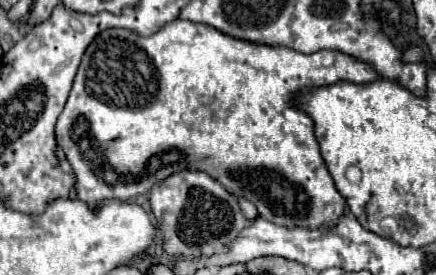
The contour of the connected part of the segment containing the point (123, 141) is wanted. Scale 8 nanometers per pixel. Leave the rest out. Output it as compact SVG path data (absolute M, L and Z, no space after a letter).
M189 20L169 22L151 36L139 36L137 32L129 32L125 28L107 28L93 40L93 44L89 44L83 54L79 72L73 82L73 90L69 94L65 110L57 120L55 136L57 144L63 148L67 160L75 170L77 198L85 200L85 204L93 204L93 208L97 208L101 200L133 200L153 188L153 184L165 180L165 176L171 176L173 172L199 170L209 174L231 194L253 202L263 220L273 220L273 224L285 224L285 228L297 228L297 224L301 224L301 228L329 228L329 224L337 224L337 220L341 220L341 216L345 214L347 200L339 194L331 174L325 168L325 160L313 132L313 122L309 120L309 116L305 116L305 112L293 108L293 92L297 92L297 88L305 88L305 84L333 84L333 80L353 80L353 84L365 84L365 80L377 80L377 76L379 74L375 68L369 68L369 64L357 64L353 56L345 56L343 52L325 50L305 56L303 52L293 52L293 48L285 46L249 44L249 40L237 40L235 36L225 36L223 32L217 32L217 28L209 28L207 24L195 24Z

